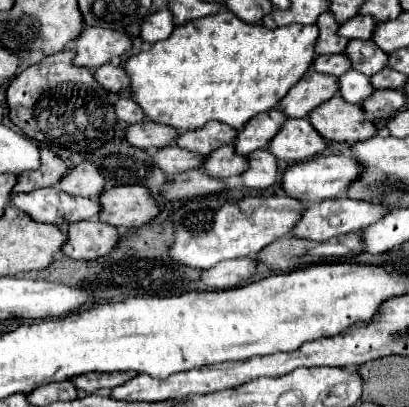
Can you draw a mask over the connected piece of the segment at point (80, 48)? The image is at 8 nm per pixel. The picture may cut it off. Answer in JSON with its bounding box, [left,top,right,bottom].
[73,27,133,69]

